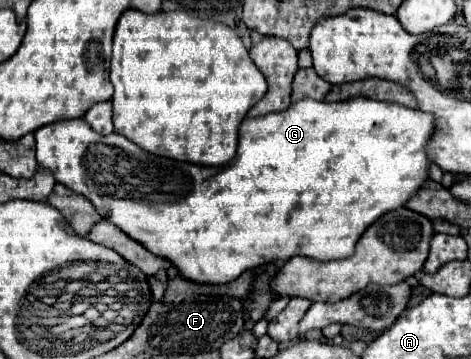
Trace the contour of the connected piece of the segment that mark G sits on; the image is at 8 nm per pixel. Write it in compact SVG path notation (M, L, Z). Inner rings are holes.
M352 98L350 102L322 102L322 100L300 100L292 104L284 112L266 114L260 118L244 118L240 124L240 142L238 152L234 160L230 160L224 166L208 168L208 166L194 166L188 162L176 162L166 160L160 156L154 156L146 150L140 150L134 142L124 138L118 132L112 134L98 134L90 126L86 126L84 118L72 118L72 120L58 120L52 124L46 124L34 132L36 138L36 160L40 166L46 166L56 178L56 182L68 186L70 190L84 194L90 202L94 202L96 210L102 218L114 222L120 230L124 230L130 238L138 240L142 246L148 246L152 254L168 258L184 278L202 282L202 284L226 284L236 280L242 272L268 264L268 262L286 262L292 256L310 256L316 260L338 260L348 258L354 254L354 246L360 238L360 234L366 232L368 226L372 226L382 214L396 210L398 206L406 206L406 202L418 194L422 182L428 178L430 158L426 154L426 146L430 144L430 138L434 136L434 114L422 112L408 106L398 106L398 102L378 102L372 98Z

